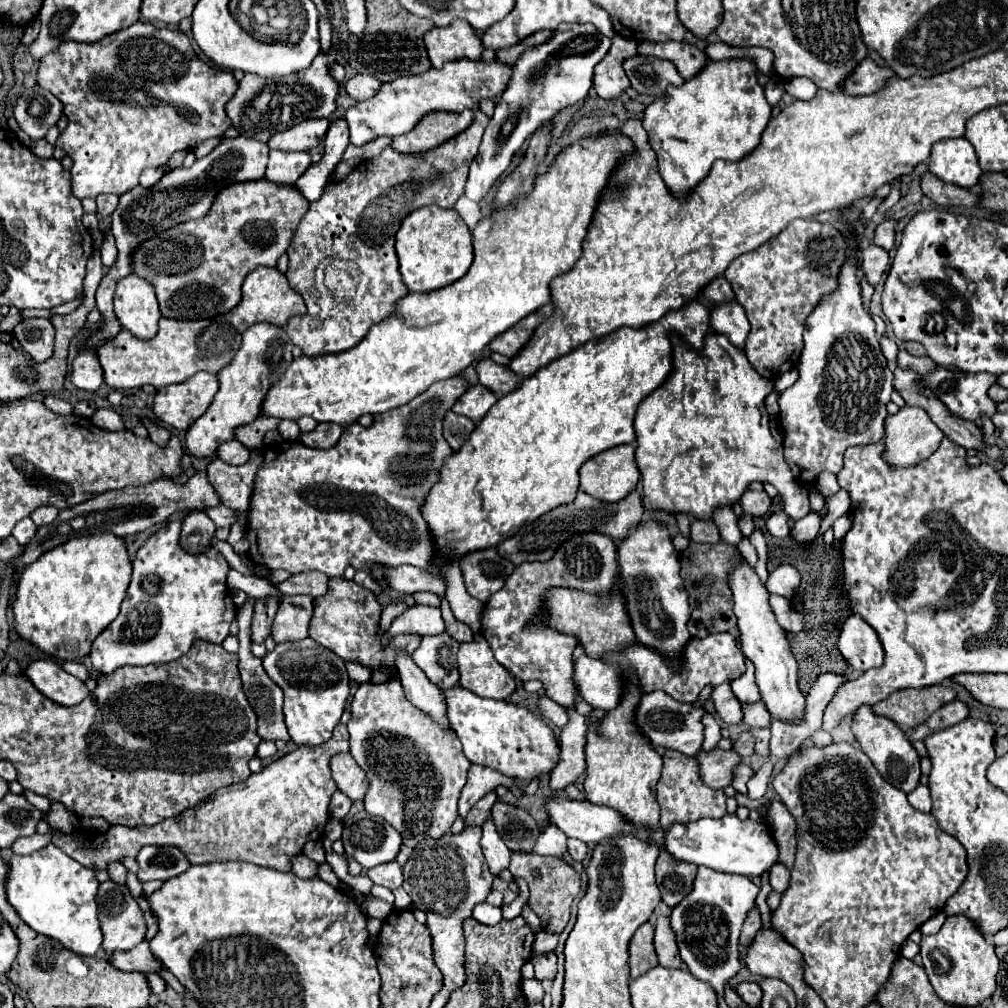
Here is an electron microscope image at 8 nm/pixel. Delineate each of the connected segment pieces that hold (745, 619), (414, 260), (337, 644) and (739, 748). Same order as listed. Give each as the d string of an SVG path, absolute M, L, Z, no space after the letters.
M744 561L744 567L736 567L732 571L732 593L734 593L734 611L738 617L740 631L740 649L756 667L756 683L760 687L762 701L770 711L772 719L780 719L786 723L802 723L806 697L798 689L798 673L796 659L786 641L784 629L778 625L772 607L768 603L768 591L752 571L752 567Z
M436 205L416 209L402 221L396 233L396 253L404 283L416 293L434 291L458 281L466 275L474 257L468 225L454 209L440 209Z
M334 577L330 579L328 593L314 599L314 615L310 621L310 637L316 639L320 645L334 651L344 661L360 663L372 671L384 669L388 671L390 679L396 679L396 655L406 651L408 655L420 645L420 635L398 635L394 637L388 647L382 647L382 631L380 631L380 613L382 605L378 603L376 595L354 581Z
M744 731L742 737L734 743L736 753L740 753L740 757L748 757L754 753L754 735L750 731Z

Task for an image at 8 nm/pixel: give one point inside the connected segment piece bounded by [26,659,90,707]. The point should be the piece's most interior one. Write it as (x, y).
(49, 678)

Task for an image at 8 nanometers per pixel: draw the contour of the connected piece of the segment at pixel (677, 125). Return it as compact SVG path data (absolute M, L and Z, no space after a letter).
M750 59L710 61L700 75L686 81L682 87L668 87L666 99L656 99L644 109L642 127L648 133L648 143L656 153L658 173L662 175L668 191L678 201L686 201L694 187L710 173L716 157L740 161L758 147L760 135L770 121L770 105L756 79L756 65Z

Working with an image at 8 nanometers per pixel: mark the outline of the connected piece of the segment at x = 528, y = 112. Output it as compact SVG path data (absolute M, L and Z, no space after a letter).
M568 23L560 25L546 43L524 51L514 63L512 79L484 131L478 155L470 163L464 191L468 199L480 203L508 169L514 153L540 127L540 123L552 119L560 109L574 105L588 95L588 89L592 87L592 69L604 59L610 45L612 39L602 35L592 23Z

